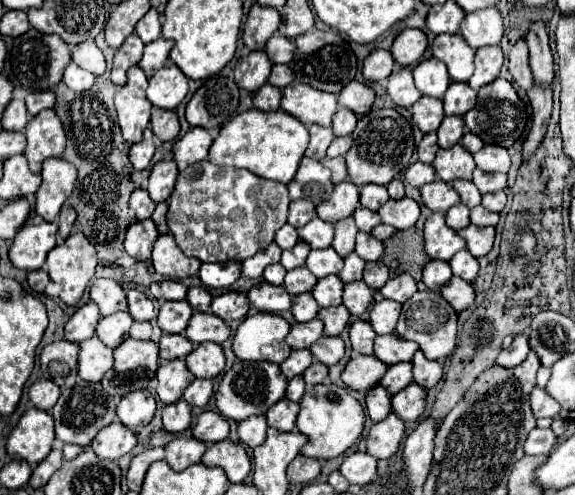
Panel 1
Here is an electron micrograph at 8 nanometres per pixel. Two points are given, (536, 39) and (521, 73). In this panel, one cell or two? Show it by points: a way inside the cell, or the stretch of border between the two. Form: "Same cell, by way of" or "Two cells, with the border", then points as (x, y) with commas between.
Two cells, with the border (525, 39), (525, 42), (528, 46), (529, 64), (532, 70), (534, 83)

